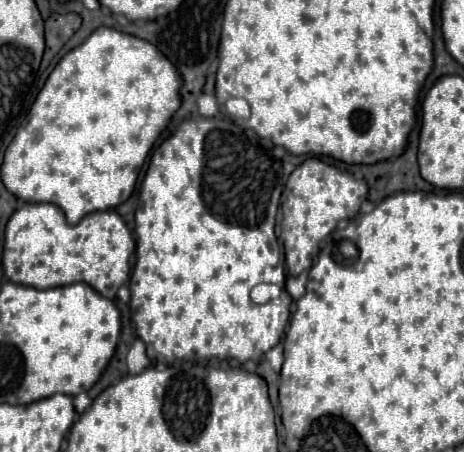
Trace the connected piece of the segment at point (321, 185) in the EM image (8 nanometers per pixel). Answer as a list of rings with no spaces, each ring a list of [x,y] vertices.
[[[314,157],[298,165],[286,183],[286,199],[282,203],[284,219],[280,225],[280,239],[284,241],[286,249],[288,275],[298,277],[300,273],[308,271],[318,257],[320,241],[336,229],[338,221],[356,217],[366,197],[368,185],[364,181],[356,181],[350,173],[342,173]]]

